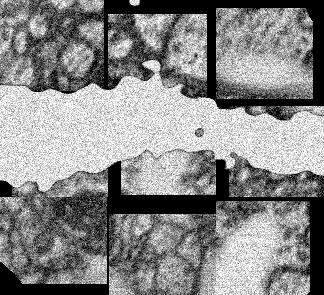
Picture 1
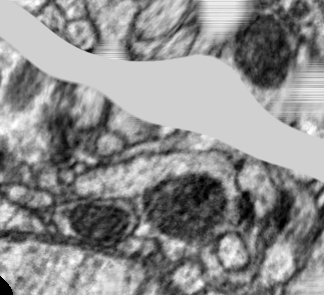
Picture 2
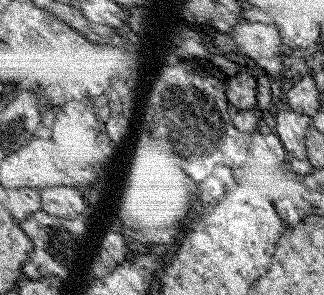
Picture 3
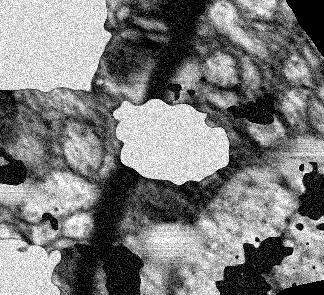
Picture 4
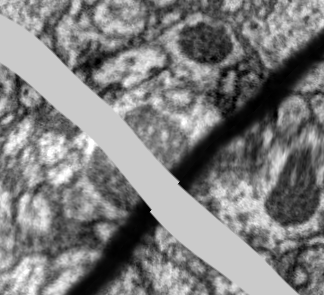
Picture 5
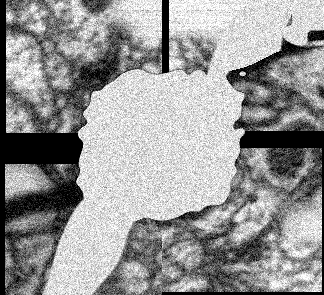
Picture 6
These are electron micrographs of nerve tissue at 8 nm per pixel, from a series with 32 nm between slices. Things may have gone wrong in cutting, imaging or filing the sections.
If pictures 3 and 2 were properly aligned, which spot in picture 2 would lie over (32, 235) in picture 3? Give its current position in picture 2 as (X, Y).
(44, 12)

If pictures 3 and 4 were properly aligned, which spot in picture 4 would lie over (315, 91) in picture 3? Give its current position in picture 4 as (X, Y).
(307, 63)

